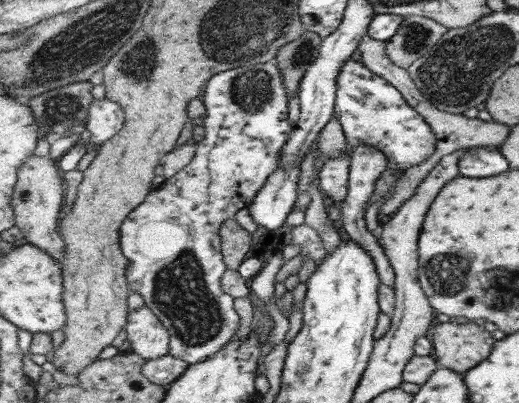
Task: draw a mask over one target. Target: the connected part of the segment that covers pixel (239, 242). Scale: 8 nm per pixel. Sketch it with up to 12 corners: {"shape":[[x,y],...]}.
{"shape":[[234,218],[222,224],[222,253],[238,271],[253,250],[252,232]]}

